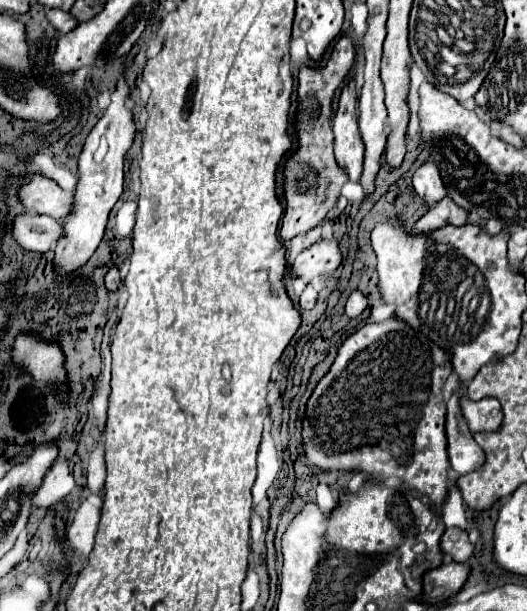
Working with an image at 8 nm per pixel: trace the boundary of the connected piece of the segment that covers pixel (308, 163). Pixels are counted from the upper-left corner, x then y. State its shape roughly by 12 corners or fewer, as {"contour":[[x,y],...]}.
{"contour":[[343,35],[301,65],[297,149],[283,161],[279,237],[315,229],[347,175],[333,157],[333,95],[355,65]]}

